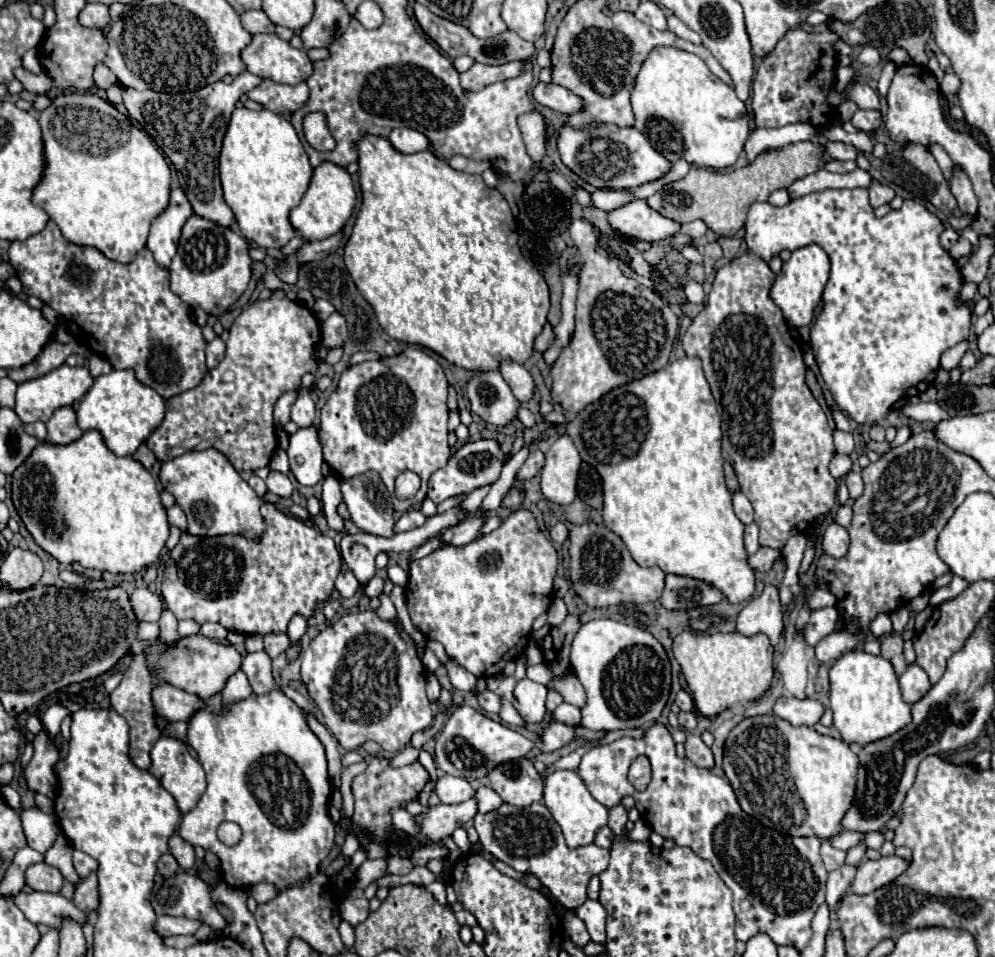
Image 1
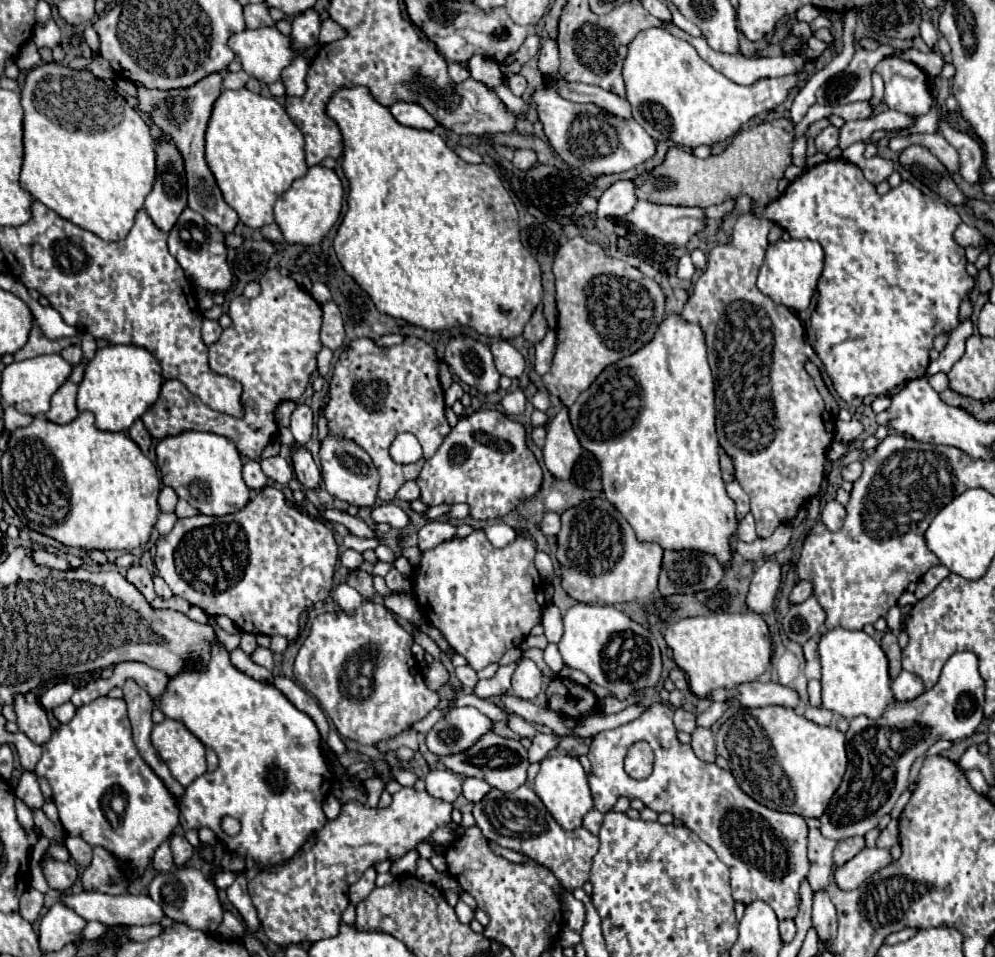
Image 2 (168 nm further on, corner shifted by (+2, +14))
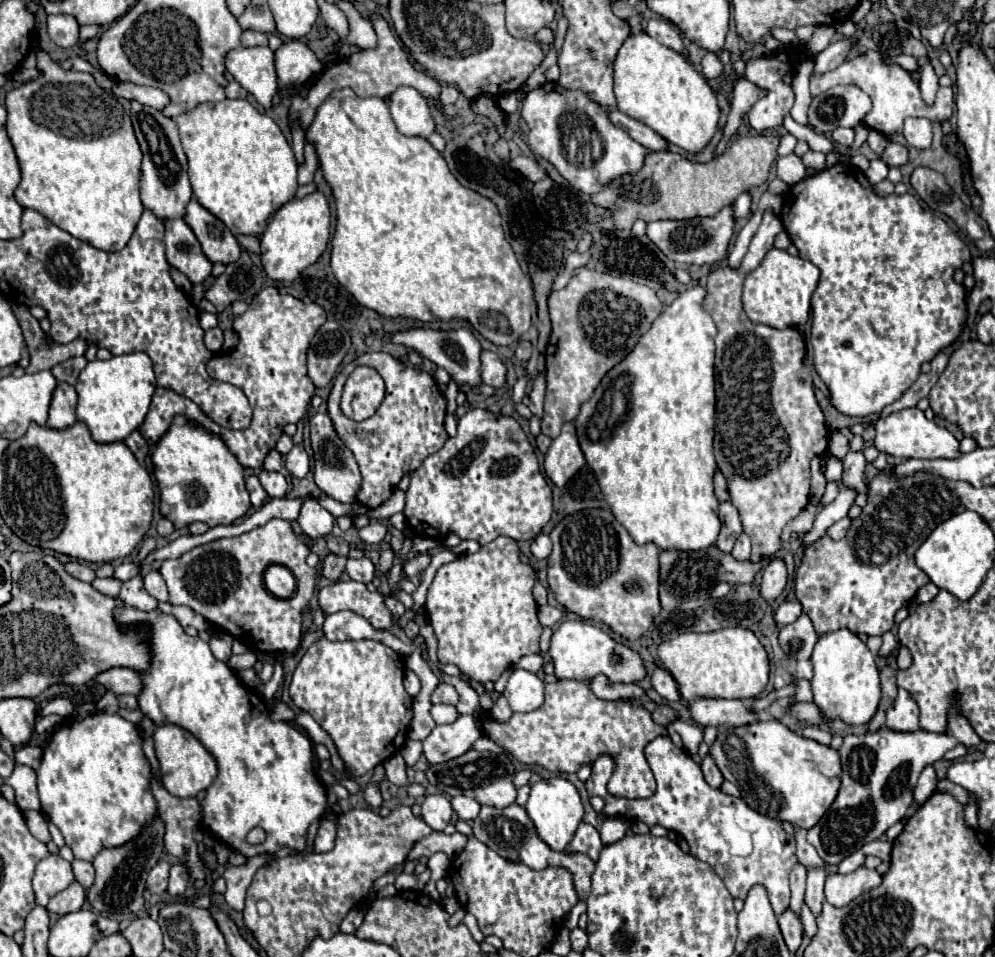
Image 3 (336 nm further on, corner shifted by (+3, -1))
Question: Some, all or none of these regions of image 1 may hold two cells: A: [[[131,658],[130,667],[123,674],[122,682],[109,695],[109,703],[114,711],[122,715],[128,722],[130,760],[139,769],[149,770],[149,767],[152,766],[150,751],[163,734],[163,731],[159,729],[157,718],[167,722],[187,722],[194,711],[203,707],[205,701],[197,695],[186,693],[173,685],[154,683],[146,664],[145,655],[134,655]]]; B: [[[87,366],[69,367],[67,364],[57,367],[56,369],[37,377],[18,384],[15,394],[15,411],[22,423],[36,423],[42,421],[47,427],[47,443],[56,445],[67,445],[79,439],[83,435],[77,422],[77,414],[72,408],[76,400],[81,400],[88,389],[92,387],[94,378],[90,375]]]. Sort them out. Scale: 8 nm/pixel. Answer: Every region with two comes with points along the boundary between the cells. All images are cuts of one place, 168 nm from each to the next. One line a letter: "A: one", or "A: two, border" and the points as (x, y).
A: two, border (154, 683), (151, 686), (150, 697), (154, 714), (157, 717)
B: two, border (70, 406), (60, 406), (45, 424)

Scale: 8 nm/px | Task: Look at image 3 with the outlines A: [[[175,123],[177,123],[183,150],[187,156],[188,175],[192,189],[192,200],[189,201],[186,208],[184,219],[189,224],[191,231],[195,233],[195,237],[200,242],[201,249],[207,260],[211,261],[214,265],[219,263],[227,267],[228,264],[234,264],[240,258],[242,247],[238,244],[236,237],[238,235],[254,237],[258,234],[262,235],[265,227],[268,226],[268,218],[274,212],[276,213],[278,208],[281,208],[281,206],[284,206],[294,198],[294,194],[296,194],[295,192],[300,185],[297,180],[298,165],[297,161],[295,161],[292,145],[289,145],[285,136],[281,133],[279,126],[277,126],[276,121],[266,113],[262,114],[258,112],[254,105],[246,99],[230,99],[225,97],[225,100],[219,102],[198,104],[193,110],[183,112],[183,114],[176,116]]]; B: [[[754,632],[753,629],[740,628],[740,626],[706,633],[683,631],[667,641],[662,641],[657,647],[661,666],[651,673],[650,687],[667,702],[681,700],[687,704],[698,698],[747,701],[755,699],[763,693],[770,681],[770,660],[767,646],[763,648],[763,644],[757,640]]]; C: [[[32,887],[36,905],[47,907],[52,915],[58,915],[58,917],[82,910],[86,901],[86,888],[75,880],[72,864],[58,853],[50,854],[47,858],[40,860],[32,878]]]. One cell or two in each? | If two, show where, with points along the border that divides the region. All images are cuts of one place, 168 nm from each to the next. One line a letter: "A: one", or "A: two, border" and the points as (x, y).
A: two, border (192, 197), (214, 215), (236, 236)
B: two, border (661, 666), (673, 678), (681, 699)
C: two, border (76, 881), (73, 881), (65, 889), (59, 891), (46, 906)

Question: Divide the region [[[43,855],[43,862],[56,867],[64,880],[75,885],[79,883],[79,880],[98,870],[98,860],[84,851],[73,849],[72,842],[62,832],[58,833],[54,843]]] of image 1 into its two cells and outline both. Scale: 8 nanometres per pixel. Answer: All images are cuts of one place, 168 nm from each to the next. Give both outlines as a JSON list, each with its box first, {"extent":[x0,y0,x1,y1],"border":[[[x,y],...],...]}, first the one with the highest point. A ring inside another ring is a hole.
[{"extent":[43,832,80,885],"border":[[[59,832],[54,843],[51,847],[47,848],[46,853],[43,853],[45,862],[51,867],[56,867],[60,874],[63,875],[64,880],[69,881],[72,884],[77,885],[80,880],[80,876],[75,871],[73,864],[73,849],[72,842]]]},{"extent":[73,849,98,880],"border":[[[79,849],[73,852],[73,864],[75,871],[78,873],[78,876],[80,876],[80,880],[98,870],[98,860]]]}]

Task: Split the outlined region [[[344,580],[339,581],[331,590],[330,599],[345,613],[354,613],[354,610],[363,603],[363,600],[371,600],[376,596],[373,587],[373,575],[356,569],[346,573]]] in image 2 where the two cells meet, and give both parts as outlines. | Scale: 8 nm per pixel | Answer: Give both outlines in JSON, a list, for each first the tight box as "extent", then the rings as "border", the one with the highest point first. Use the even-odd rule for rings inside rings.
[{"extent":[344,569,377,600],"border":[[[356,569],[346,573],[345,576],[348,576],[348,578],[345,577],[344,579],[347,585],[350,585],[350,587],[356,589],[356,591],[360,593],[363,600],[371,600],[372,597],[376,596],[377,593],[372,584],[372,574]]]},{"extent":[330,580,363,613],"border":[[[344,580],[339,581],[334,585],[333,590],[331,590],[330,599],[337,603],[337,605],[345,613],[354,613],[354,610],[363,603],[363,598],[356,589],[347,585]]]}]

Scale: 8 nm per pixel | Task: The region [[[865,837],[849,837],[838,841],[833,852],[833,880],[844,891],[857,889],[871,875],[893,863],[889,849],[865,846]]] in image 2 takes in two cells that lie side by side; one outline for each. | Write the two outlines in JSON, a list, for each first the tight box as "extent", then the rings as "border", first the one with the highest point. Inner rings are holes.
[{"extent":[833,836,864,868],"border":[[[856,836],[838,841],[838,844],[836,844],[833,852],[833,862],[835,868],[844,865],[847,861],[852,859],[852,857],[855,857],[857,853],[860,853],[860,851],[864,849],[864,838],[864,836]]]},{"extent":[832,846,894,891],"border":[[[864,846],[864,849],[855,857],[852,857],[844,865],[835,868],[832,879],[844,891],[857,889],[871,875],[893,863],[894,859],[890,854],[889,849]]]}]

